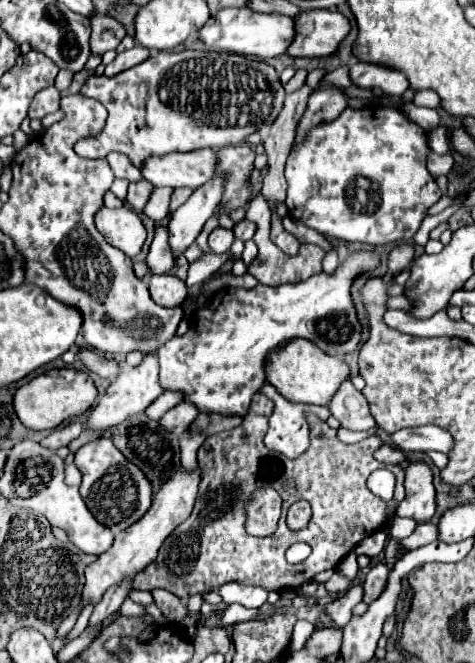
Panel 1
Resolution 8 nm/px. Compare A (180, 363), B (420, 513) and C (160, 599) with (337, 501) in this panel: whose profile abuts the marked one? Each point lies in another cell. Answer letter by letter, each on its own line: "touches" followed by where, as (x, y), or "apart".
A: touches (249, 403)
B: touches (403, 488)
C: touches (170, 592)

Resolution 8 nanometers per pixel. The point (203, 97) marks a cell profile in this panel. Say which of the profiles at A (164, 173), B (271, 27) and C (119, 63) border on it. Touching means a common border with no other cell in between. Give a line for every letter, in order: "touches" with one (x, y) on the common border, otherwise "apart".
A: touches (175, 151)
B: touches (235, 53)
C: touches (128, 68)

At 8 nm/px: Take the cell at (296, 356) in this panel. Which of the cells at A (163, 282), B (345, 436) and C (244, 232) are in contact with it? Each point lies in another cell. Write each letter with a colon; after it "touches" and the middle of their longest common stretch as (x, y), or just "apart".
A: apart
B: apart
C: apart

